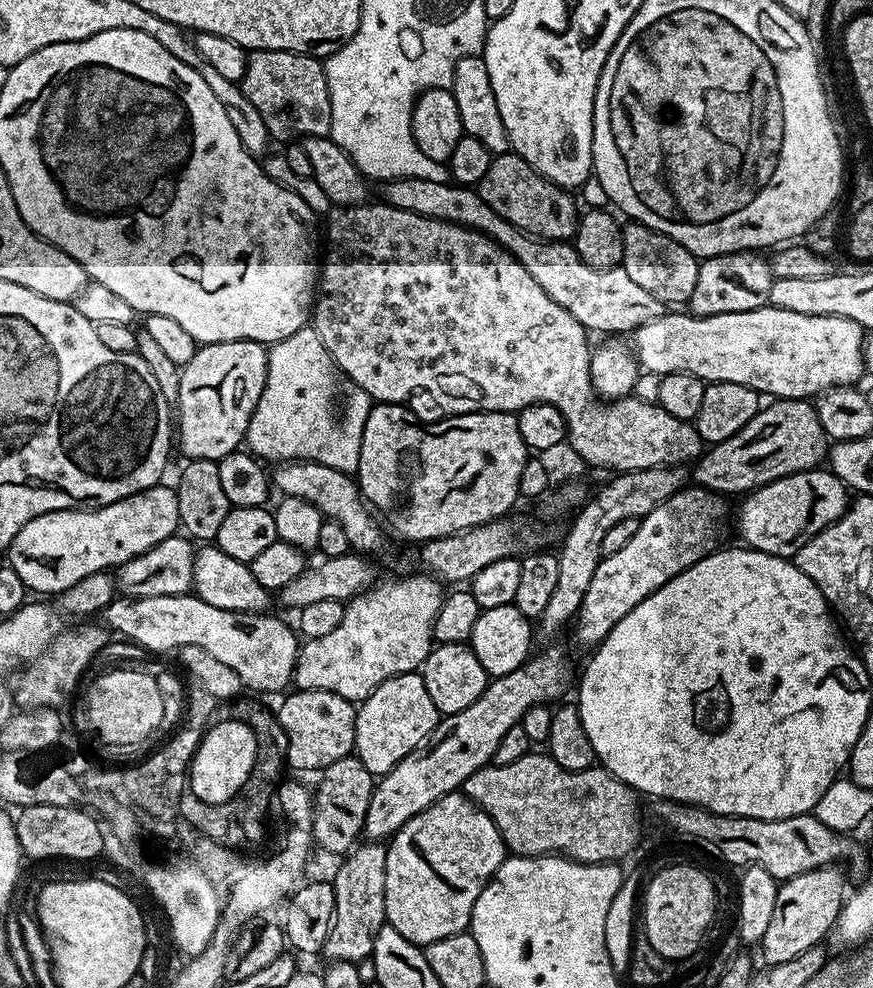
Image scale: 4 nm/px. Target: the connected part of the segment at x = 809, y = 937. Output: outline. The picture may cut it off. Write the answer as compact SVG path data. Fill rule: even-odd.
M836 866L810 870L780 884L770 927L758 945L759 951L764 951L765 965L789 962L803 951L819 945L824 940L823 936L835 929L836 919L840 917L846 899L844 876L840 870Z

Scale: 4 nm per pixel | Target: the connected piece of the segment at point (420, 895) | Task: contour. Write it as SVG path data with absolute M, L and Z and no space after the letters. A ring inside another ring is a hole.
M459 791L447 792L426 810L410 818L387 841L386 847L385 921L391 928L398 930L402 938L421 946L469 931L478 894L482 894L482 890L506 858L504 839L502 834L498 834L498 826L494 826L490 814L483 812L469 796Z

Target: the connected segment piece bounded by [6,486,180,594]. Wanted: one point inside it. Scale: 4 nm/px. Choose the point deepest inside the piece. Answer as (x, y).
(51, 552)

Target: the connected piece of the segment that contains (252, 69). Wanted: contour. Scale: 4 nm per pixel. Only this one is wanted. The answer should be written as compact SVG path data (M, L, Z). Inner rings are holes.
M258 48L249 51L246 74L240 80L239 86L246 94L246 98L250 98L250 103L258 109L258 114L262 114L262 119L266 122L268 135L273 141L284 140L283 142L292 142L297 138L303 138L305 136L326 136L332 131L332 111L330 110L330 90L328 89L328 79L324 73L323 63L321 63L319 59L316 61L314 57L315 55L312 54L287 52L286 50L262 50L261 48Z

